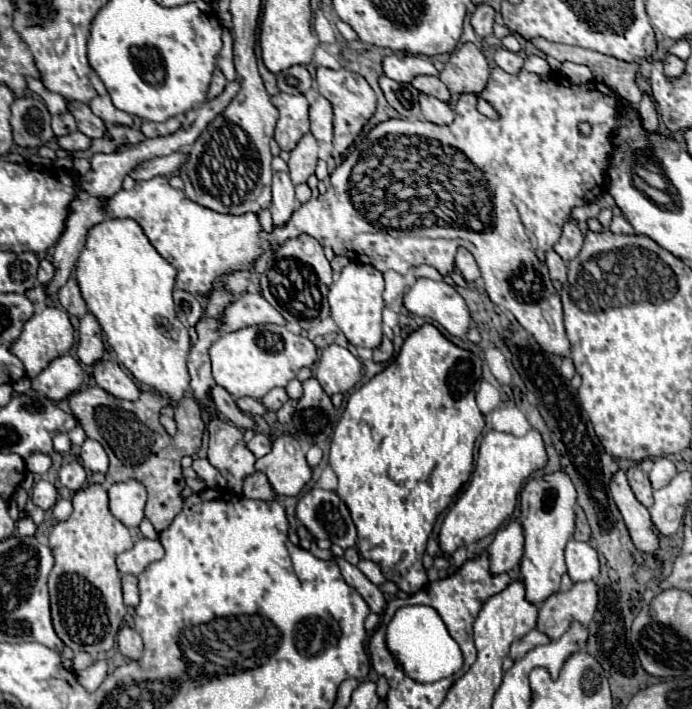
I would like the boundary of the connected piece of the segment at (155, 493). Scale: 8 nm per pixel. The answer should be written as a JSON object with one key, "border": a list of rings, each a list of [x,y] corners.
{"border":[[[88,387],[84,391],[76,391],[74,395],[70,395],[68,403],[74,417],[86,431],[86,435],[98,441],[110,457],[106,485],[120,483],[126,479],[140,481],[148,491],[146,517],[150,519],[150,523],[158,533],[168,529],[170,521],[182,511],[184,503],[180,491],[186,487],[186,481],[182,477],[180,459],[184,455],[198,453],[206,429],[198,403],[192,397],[184,397],[176,405],[176,423],[178,423],[176,435],[168,435],[158,421],[160,409],[168,405],[168,399],[156,393],[142,393],[138,401],[124,401],[112,397],[100,387]]]}

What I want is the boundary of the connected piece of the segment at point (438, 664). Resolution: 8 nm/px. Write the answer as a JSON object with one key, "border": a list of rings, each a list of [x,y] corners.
{"border":[[[408,605],[396,611],[394,621],[388,629],[388,645],[400,665],[404,665],[406,675],[420,683],[434,683],[444,677],[454,675],[462,667],[462,651],[458,643],[450,637],[442,619],[432,607]]]}

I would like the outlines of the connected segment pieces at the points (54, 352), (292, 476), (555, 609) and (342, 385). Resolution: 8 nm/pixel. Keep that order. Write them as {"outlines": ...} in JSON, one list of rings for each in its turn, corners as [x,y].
{"outlines":[[[[46,307],[42,313],[36,313],[32,319],[28,319],[24,323],[22,335],[18,337],[18,341],[12,345],[12,353],[24,363],[28,377],[36,377],[42,369],[46,369],[46,365],[50,361],[54,361],[56,357],[62,357],[70,351],[70,347],[74,345],[74,329],[70,323],[70,317],[64,309],[56,309],[56,307]]],[[[290,435],[274,441],[272,451],[256,461],[256,471],[268,475],[278,495],[298,495],[312,477],[312,467],[306,463],[300,443]]],[[[596,581],[574,583],[570,591],[550,595],[538,613],[538,629],[550,639],[562,637],[572,621],[588,625],[598,607],[598,585]]],[[[328,345],[316,365],[316,379],[328,395],[348,393],[362,377],[362,363],[344,347]]]]}

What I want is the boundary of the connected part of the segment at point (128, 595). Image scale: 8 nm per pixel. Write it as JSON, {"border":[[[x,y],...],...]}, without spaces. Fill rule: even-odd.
{"border":[[[122,575],[122,591],[124,603],[130,607],[138,605],[138,579],[134,575]]]}

